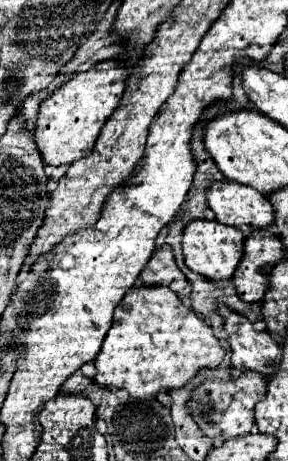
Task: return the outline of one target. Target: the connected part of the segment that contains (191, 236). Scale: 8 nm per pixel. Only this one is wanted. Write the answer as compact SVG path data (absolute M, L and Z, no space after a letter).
M191 220L181 234L185 264L209 280L229 280L243 254L245 234L235 226L223 226L217 220Z

